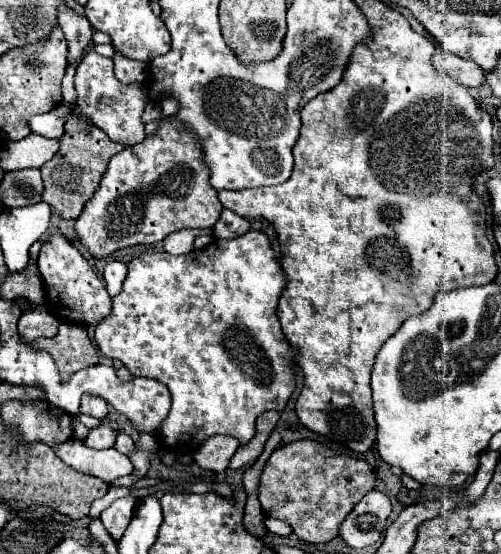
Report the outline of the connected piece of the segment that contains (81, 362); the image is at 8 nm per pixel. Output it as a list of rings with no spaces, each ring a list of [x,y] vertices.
[[[63,322],[59,326],[55,338],[39,338],[37,342],[33,342],[33,346],[47,350],[57,362],[61,374],[65,374],[65,378],[69,378],[71,372],[97,364],[99,360],[99,354],[91,344],[87,330],[69,322]]]

